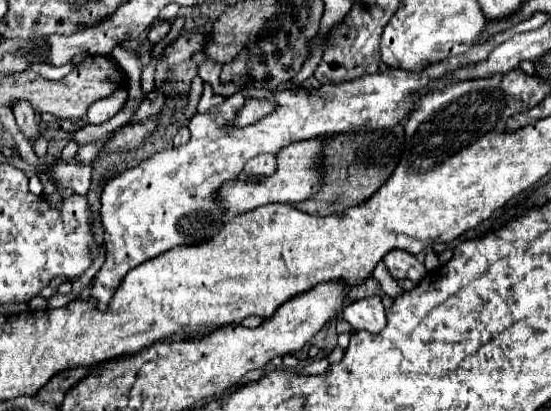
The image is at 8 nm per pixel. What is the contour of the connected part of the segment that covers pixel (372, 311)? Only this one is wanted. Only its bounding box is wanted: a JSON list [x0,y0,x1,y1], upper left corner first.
[343,296,385,332]

